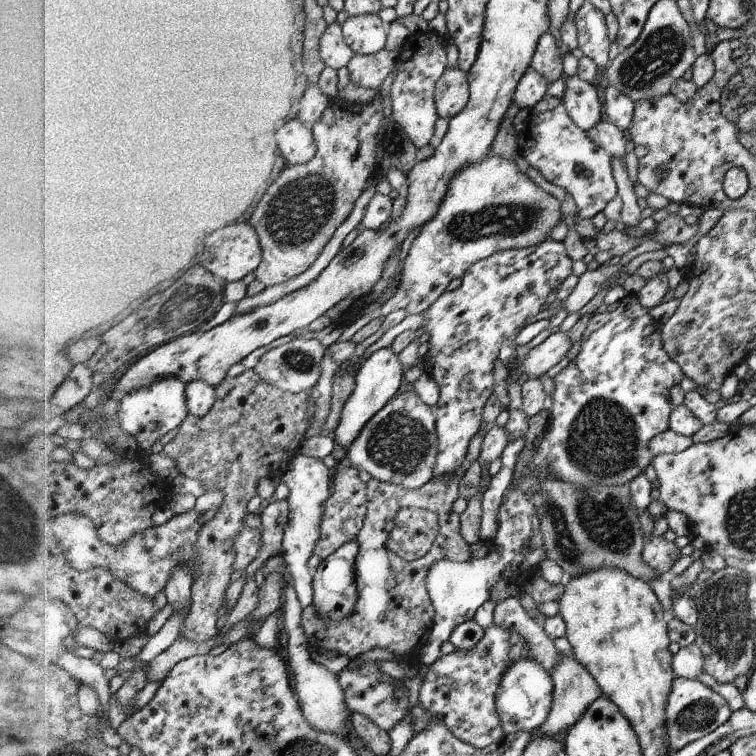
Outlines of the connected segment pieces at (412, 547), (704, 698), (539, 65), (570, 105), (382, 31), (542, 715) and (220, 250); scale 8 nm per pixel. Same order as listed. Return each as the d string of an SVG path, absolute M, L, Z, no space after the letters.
M417 507L400 508L394 522L388 546L400 558L413 561L432 548L439 531L438 516L434 512Z
M676 677L667 701L667 728L671 738L671 752L684 749L691 742L714 732L730 720L732 713L730 703L719 692L712 690L698 679Z
M550 32L543 34L539 46L535 52L535 58L531 62L530 70L544 76L551 85L560 79L563 74L563 47L558 45L556 37Z
M570 76L564 79L566 86L561 103L566 108L568 116L588 132L594 129L604 118L602 102L593 83L582 80L580 76Z
M379 13L348 17L341 26L343 37L355 54L376 54L385 48L389 23L385 23Z
M516 660L503 677L497 698L499 718L505 736L519 731L536 732L547 721L555 704L554 680L548 670L533 660Z
M233 222L207 238L200 254L200 264L211 270L219 279L229 283L242 281L248 274L256 272L264 262L263 240L253 224Z

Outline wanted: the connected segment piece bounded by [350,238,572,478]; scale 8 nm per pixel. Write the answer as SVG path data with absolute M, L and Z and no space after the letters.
M552 238L538 246L498 250L467 269L460 287L444 292L423 313L406 315L404 322L388 330L352 364L350 370L357 371L372 352L390 347L405 329L424 328L423 332L430 334L426 362L432 368L430 376L439 386L435 411L440 449L434 478L454 474L466 460L468 444L482 426L482 408L494 390L494 362L502 344L517 336L530 318L535 319L542 312L546 296L558 289L568 274L572 274L572 259L566 254L566 246Z

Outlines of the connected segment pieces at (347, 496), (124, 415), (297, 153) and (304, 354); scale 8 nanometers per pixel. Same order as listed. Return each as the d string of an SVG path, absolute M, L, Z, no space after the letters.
M337 466L332 472L332 493L324 502L324 512L320 521L320 536L314 547L314 556L324 560L335 553L346 542L356 539L358 532L363 527L367 510L366 490L367 483L358 477L358 470L351 466Z
M176 376L162 378L150 388L146 386L146 388L134 390L119 403L118 421L126 433L132 434L138 440L140 453L151 456L156 442L186 422L191 414L188 406L188 385L187 382Z
M297 118L282 126L277 138L279 140L278 148L287 160L286 165L306 164L318 152L318 145L311 127Z
M300 337L268 351L259 360L255 369L264 380L287 392L296 394L306 390L313 391L320 378L320 364L325 353L327 353L327 348L314 337L311 340Z

